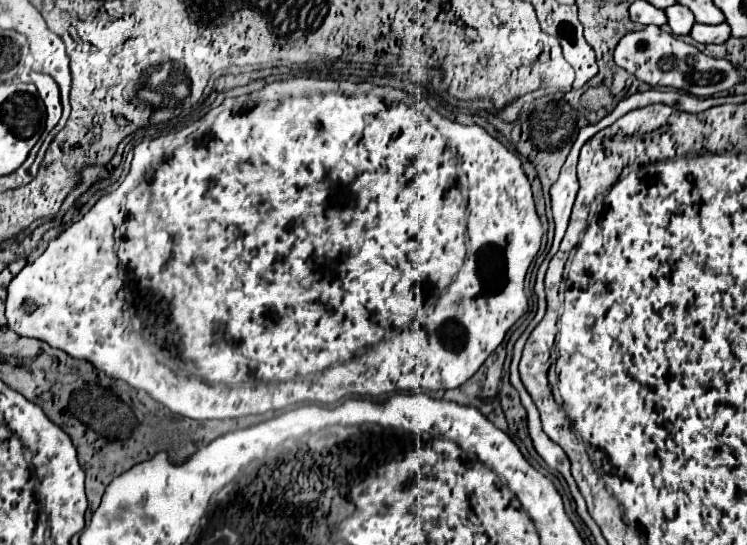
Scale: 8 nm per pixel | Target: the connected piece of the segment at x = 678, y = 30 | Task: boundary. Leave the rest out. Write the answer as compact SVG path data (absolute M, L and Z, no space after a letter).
M672 4L672 6L664 8L664 12L666 12L672 34L676 34L676 36L688 34L688 28L692 28L692 24L696 22L696 20L692 20L692 12L688 12L688 8L682 8L680 4Z

